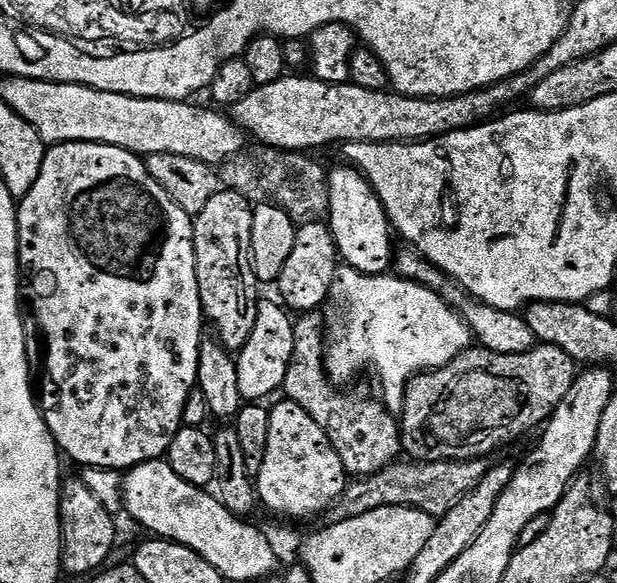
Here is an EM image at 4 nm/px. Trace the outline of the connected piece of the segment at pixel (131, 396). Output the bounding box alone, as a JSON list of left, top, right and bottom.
[17,141,205,471]

